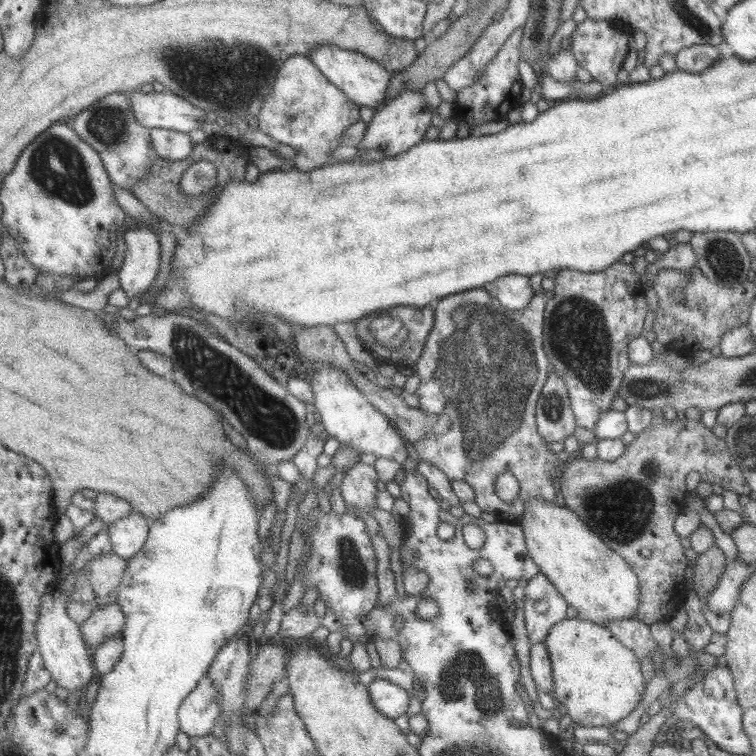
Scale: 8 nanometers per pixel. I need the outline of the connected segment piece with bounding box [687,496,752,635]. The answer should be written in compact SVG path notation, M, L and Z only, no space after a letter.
M692 496L690 500L687 500L687 507L699 513L701 524L705 525L712 532L712 535L714 536L714 544L717 548L719 548L719 550L721 550L723 556L725 557L724 571L721 573L718 583L709 593L706 600L701 600L700 602L702 613L704 614L707 624L711 627L712 632L718 632L723 635L728 631L731 609L737 604L741 585L743 584L743 581L747 580L752 573L752 566L748 563L744 563L737 556L736 546L731 538L731 535L723 532L723 530L719 528L713 514L709 513L709 511L707 511L704 507L704 502L701 497Z

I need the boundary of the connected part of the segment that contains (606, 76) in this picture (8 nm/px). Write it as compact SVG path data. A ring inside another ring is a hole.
M586 18L575 25L575 30L569 34L569 50L579 66L589 72L593 80L598 80L606 89L616 85L616 74L622 67L625 55L630 47L627 45L628 34L619 31L609 23L609 20L591 20Z

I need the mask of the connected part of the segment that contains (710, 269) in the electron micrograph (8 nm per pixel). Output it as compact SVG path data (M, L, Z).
M693 233L689 247L695 253L696 267L707 280L725 288L746 280L750 256L741 243L741 233Z

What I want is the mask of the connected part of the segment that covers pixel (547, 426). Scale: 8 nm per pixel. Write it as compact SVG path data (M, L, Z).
M553 370L540 390L534 421L539 436L547 443L563 441L575 430L574 414L563 379Z

